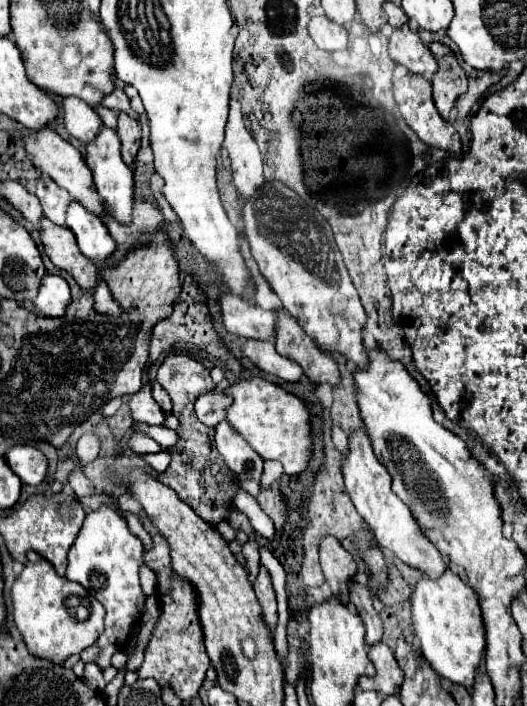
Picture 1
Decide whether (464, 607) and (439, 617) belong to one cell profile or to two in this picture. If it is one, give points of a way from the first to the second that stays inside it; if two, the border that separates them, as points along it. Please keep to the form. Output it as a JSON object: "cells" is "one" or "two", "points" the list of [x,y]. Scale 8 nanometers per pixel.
{"cells":"one","points":[[462,612]]}

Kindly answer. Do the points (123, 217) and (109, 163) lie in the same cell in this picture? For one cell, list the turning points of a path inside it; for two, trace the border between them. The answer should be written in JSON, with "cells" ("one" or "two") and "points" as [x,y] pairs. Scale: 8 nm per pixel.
{"cells":"one","points":[[122,192]]}

